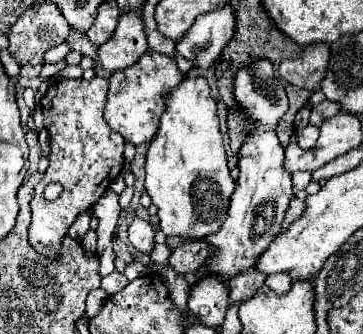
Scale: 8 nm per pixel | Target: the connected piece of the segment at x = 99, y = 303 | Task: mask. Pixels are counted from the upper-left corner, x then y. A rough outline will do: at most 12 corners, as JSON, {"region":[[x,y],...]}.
{"region":[[91,291],[87,297],[85,315],[95,317],[101,311],[107,293]]}

